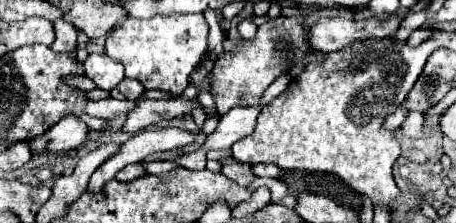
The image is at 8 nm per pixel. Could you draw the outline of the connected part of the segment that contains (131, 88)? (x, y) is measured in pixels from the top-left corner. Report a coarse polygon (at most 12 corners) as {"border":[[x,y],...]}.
{"border":[[126,77],[110,91],[114,99],[140,99],[144,87]]}

